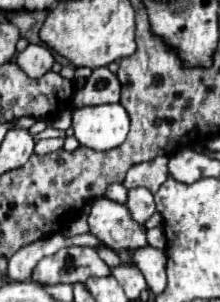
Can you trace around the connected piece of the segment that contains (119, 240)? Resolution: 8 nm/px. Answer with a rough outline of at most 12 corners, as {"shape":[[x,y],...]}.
{"shape":[[100,197],[90,233],[116,251],[122,265],[148,245],[144,225],[126,205]]}

